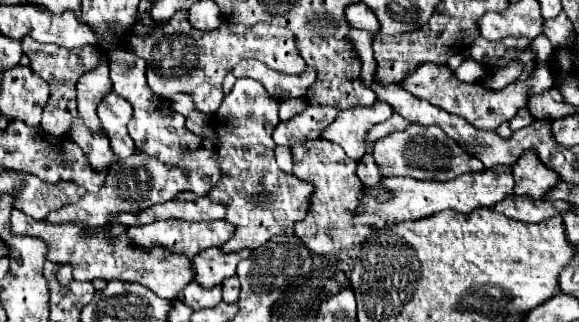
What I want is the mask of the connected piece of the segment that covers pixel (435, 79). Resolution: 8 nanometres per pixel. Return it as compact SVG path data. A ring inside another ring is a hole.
M424 63L424 65L418 67L418 71L414 71L402 83L402 87L406 91L412 91L412 95L416 95L418 99L424 99L424 101L428 101L428 103L452 113L452 115L460 115L462 119L472 123L476 129L496 131L498 125L510 121L516 115L516 111L526 105L530 93L540 93L540 91L546 91L548 87L554 85L552 67L548 67L546 63L540 63L534 69L536 69L534 75L524 83L512 83L512 85L500 89L500 91L488 91L480 83L462 83L462 81L458 81L456 75L446 65Z

